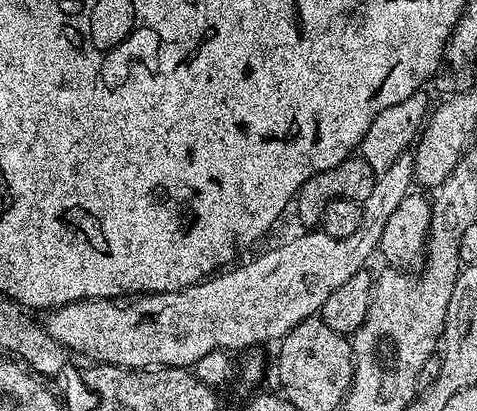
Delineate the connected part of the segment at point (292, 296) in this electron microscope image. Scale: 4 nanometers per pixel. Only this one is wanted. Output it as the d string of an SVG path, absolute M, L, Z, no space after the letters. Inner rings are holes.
M406 152L398 155L398 159L394 159L394 163L390 163L390 167L386 167L386 171L377 176L374 191L362 203L362 223L358 231L354 231L354 235L347 239L334 239L334 235L326 235L322 231L304 231L301 237L296 237L285 245L276 245L273 249L258 254L245 265L237 264L227 271L217 272L188 289L169 293L146 293L127 303L116 299L97 299L75 301L47 310L42 317L44 329L66 350L85 353L92 357L88 359L93 362L117 365L123 369L195 367L198 359L202 359L202 355L210 355L210 351L237 351L236 349L248 349L251 345L264 345L267 341L279 342L294 327L298 327L298 323L302 323L307 317L317 316L327 297L336 288L342 287L342 283L346 283L350 275L361 272L367 266L364 264L371 259L372 253L374 257L379 250L382 231L386 228L390 215L394 215L398 203L402 203L402 199L413 192L413 171L414 156L411 152Z

